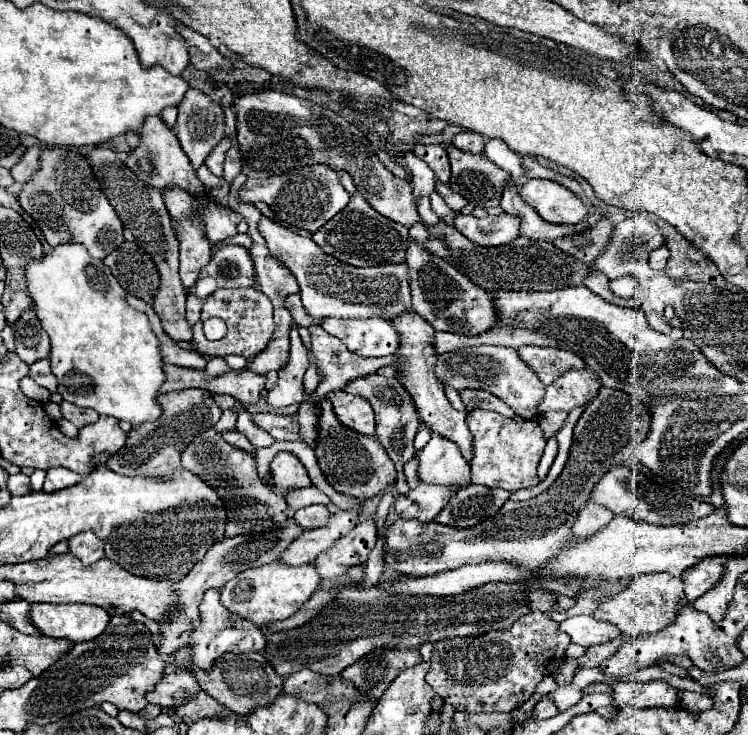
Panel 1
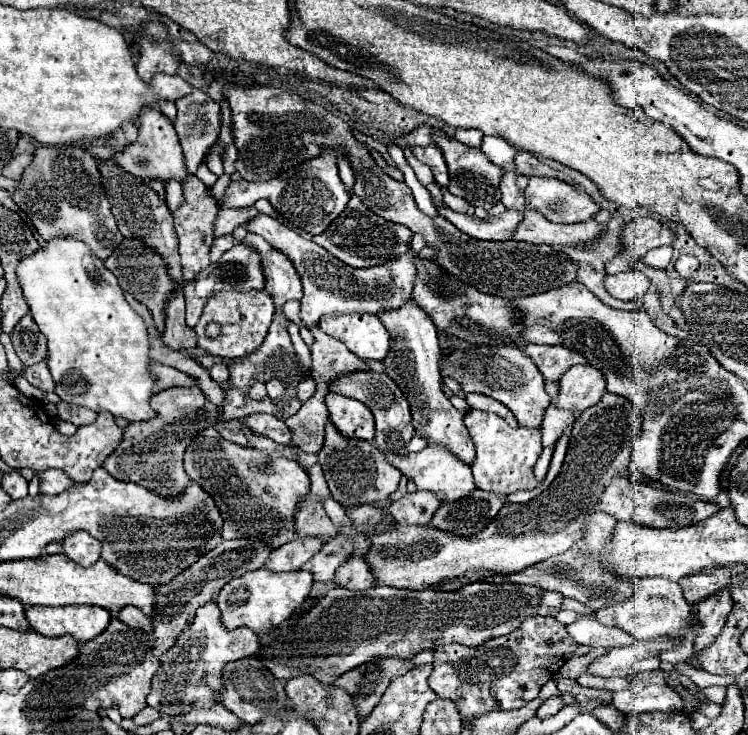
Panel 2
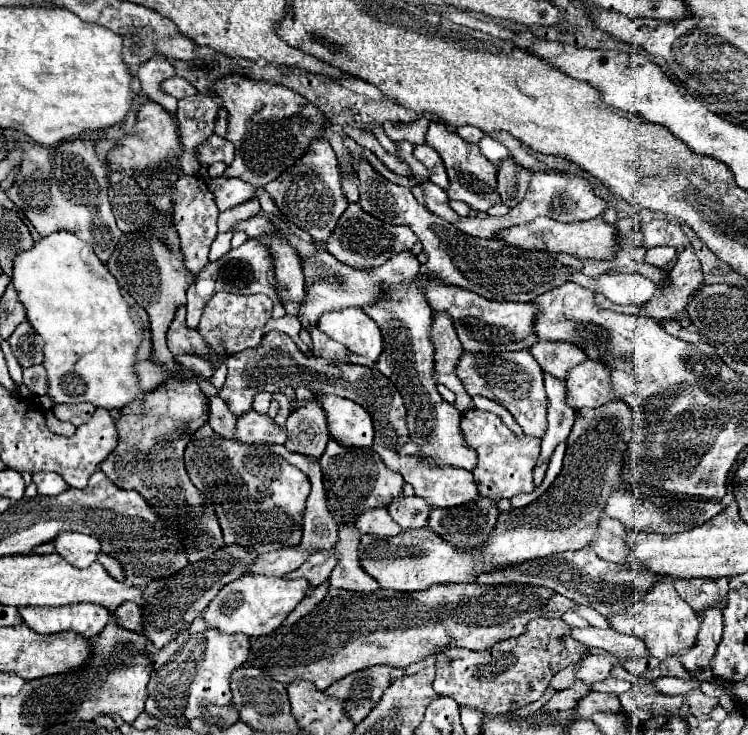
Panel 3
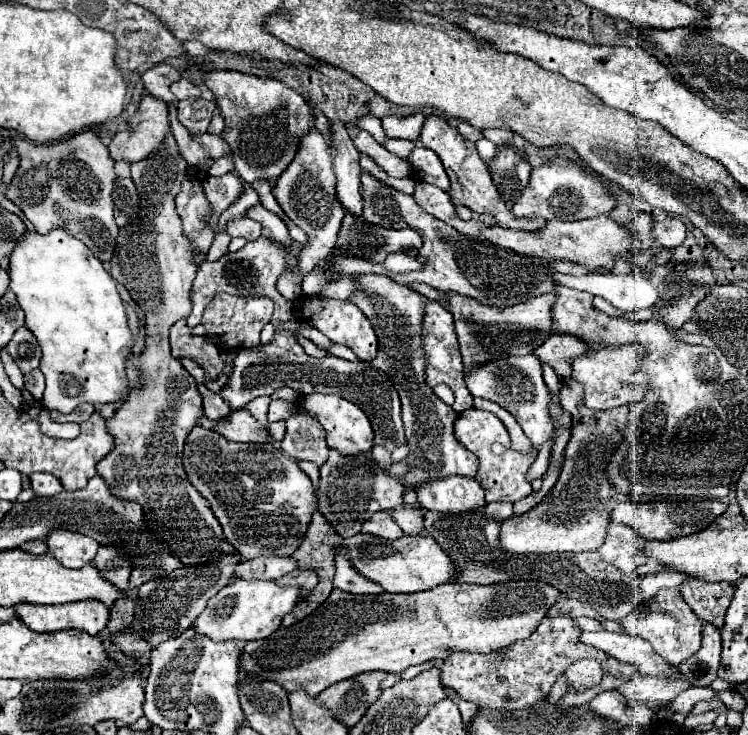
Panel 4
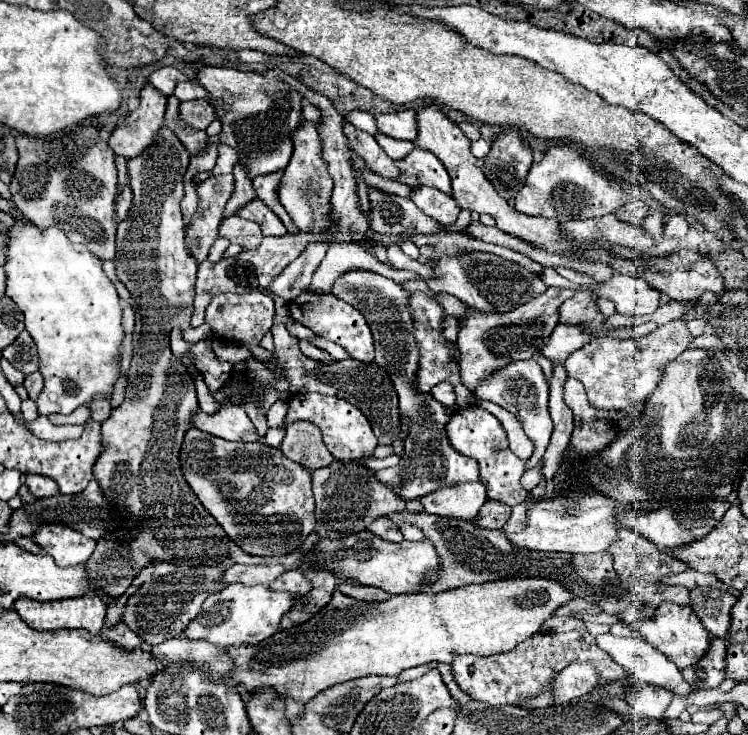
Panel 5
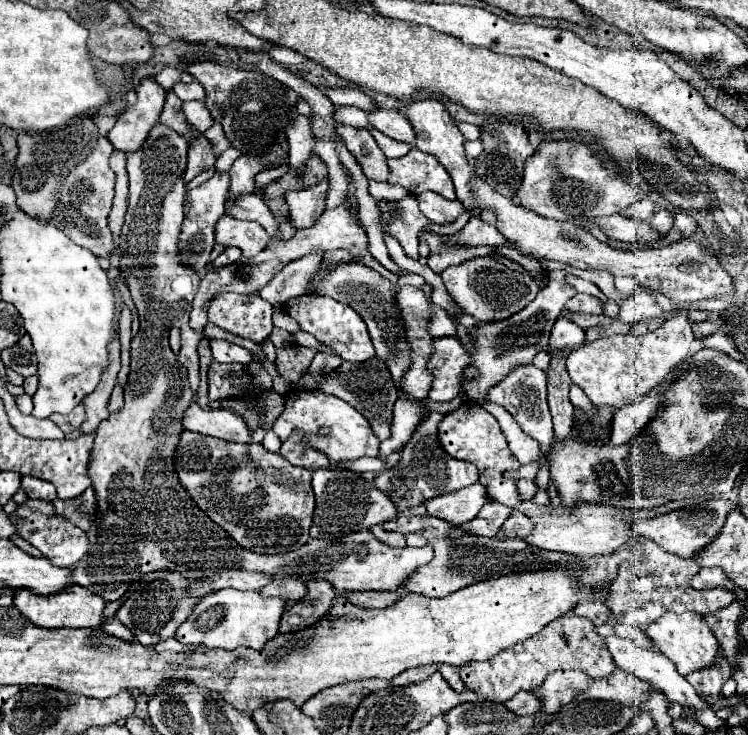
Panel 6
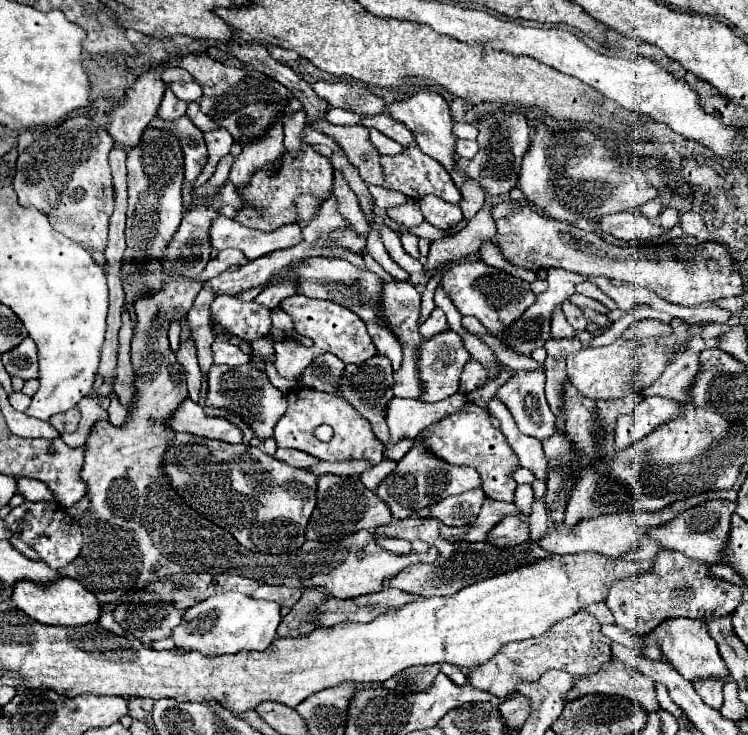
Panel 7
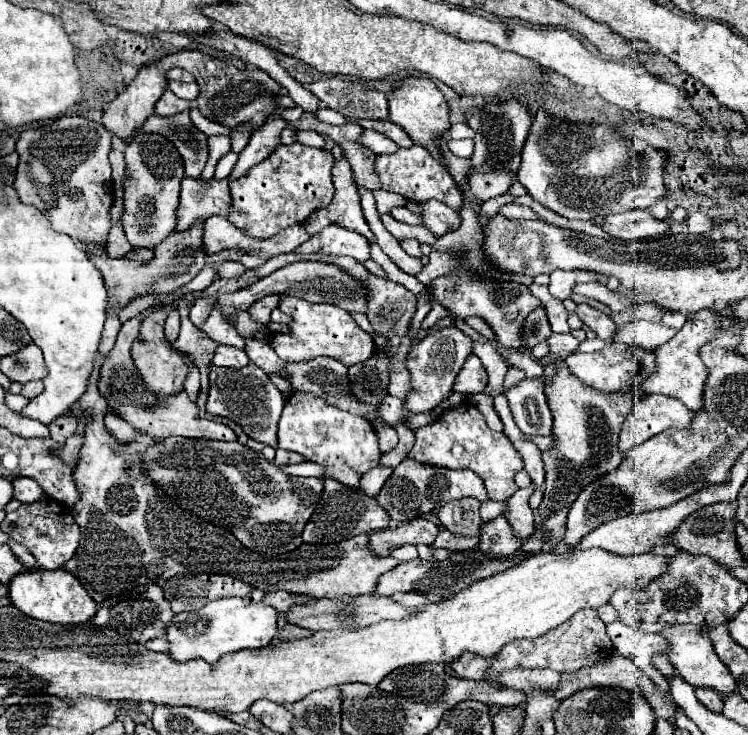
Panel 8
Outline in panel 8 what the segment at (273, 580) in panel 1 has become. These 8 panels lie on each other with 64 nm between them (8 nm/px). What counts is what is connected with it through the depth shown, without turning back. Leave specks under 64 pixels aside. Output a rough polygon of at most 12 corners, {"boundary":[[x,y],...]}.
{"boundary":[[220,598],[166,628],[176,662],[216,662],[276,636],[276,610]]}

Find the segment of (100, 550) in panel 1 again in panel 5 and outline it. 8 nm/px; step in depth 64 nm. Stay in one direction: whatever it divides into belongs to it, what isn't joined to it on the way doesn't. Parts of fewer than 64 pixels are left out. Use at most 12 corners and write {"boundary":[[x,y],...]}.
{"boundary":[[42,524],[32,542],[58,566],[84,564],[94,540],[60,524]]}

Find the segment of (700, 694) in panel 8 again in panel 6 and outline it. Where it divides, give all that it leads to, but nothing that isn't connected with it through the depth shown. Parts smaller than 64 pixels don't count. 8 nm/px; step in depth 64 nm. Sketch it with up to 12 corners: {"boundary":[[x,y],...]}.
{"boundary":[[720,654],[720,666],[688,674],[686,680],[708,704],[722,696],[730,664]]}

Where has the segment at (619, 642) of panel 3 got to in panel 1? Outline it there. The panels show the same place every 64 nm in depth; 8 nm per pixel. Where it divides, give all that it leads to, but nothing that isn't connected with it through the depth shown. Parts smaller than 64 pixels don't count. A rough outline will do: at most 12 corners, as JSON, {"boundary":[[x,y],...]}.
{"boundary":[[572,616],[560,624],[572,642],[586,648],[622,636],[594,616]]}

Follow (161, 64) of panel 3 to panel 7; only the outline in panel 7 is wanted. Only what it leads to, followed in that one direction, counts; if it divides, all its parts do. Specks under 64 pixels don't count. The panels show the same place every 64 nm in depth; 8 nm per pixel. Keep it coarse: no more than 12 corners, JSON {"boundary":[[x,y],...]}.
{"boundary":[[166,68],[162,80],[170,82],[194,82],[184,68]]}

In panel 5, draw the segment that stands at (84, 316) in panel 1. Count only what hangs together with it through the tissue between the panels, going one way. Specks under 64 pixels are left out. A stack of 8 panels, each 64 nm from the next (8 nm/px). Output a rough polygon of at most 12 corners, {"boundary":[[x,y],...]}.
{"boundary":[[52,226],[8,230],[38,414],[112,394],[122,308],[102,260]]}

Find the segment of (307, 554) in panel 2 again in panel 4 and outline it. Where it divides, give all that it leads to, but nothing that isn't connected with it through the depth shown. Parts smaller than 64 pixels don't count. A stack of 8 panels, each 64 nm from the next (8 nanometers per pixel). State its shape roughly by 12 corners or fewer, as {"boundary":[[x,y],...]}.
{"boundary":[[254,558],[234,578],[276,580],[298,568],[294,558]]}

